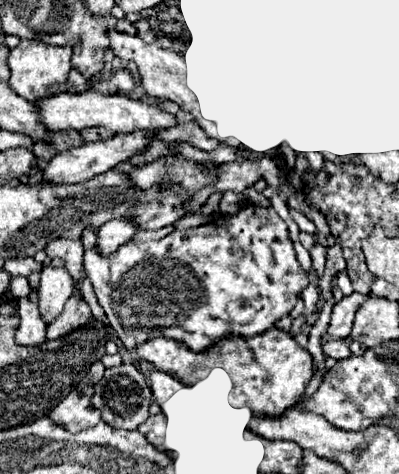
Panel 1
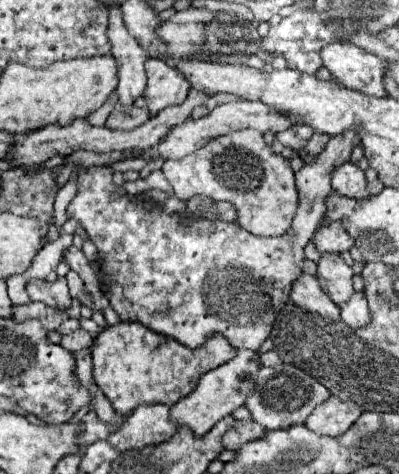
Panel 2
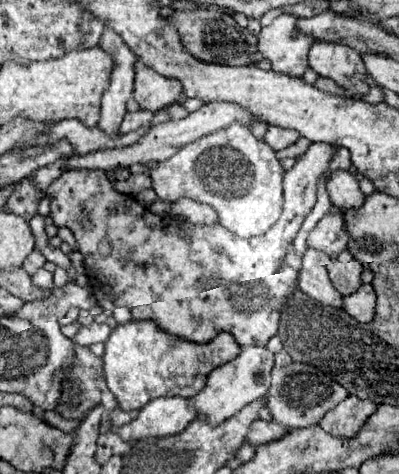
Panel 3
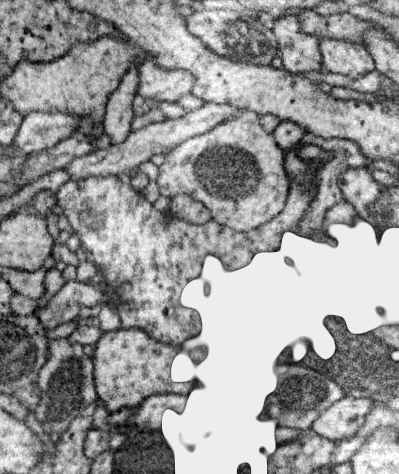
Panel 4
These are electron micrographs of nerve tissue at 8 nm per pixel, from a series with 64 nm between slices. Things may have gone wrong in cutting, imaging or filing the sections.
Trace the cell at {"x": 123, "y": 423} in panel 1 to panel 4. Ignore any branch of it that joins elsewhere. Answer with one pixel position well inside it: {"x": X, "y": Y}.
{"x": 299, "y": 395}

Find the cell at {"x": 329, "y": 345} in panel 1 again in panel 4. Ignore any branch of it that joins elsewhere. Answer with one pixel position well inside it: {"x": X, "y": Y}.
{"x": 87, "y": 334}

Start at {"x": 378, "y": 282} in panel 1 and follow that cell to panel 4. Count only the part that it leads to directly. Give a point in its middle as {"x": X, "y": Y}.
{"x": 22, "y": 306}

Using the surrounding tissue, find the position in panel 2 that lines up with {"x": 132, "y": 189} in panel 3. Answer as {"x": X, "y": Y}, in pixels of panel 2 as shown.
{"x": 144, "y": 186}

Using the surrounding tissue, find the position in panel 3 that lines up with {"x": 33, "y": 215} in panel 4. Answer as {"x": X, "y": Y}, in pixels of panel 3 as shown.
{"x": 14, "y": 211}

